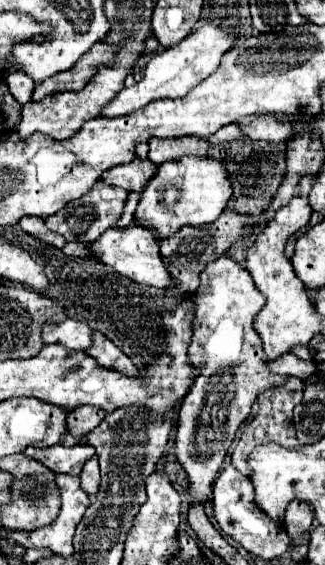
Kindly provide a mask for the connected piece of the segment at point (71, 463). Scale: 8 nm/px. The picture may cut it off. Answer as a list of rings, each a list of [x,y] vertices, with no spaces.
[[[60,444],[56,446],[48,446],[48,448],[34,448],[28,446],[24,450],[24,454],[28,458],[34,458],[38,462],[42,462],[44,466],[48,466],[52,472],[60,474],[80,474],[82,466],[86,464],[86,460],[90,460],[94,456],[92,446],[70,446],[64,448]]]

